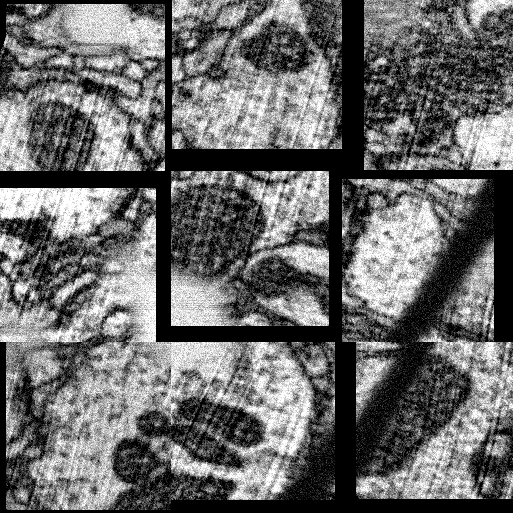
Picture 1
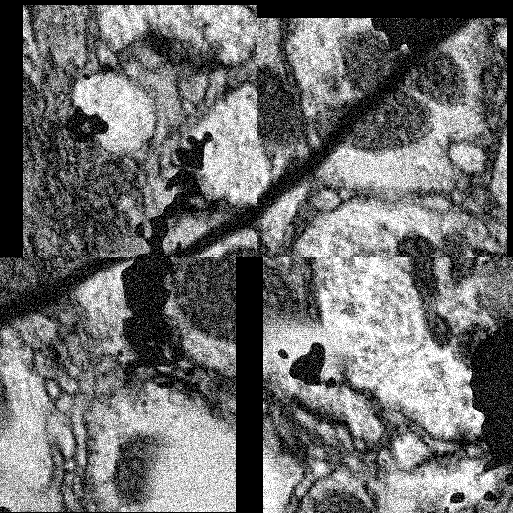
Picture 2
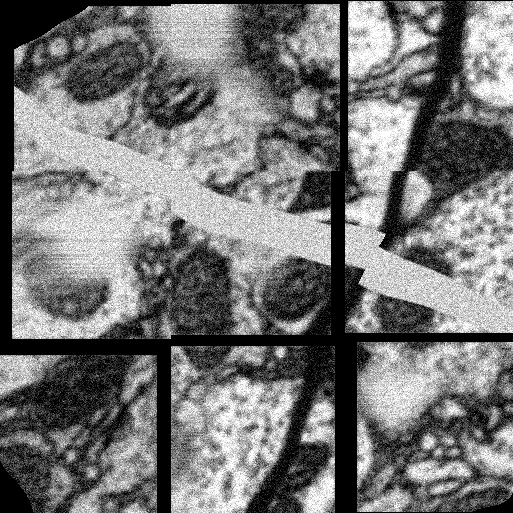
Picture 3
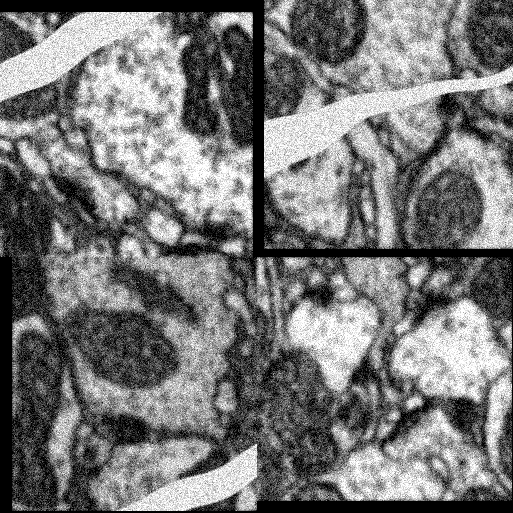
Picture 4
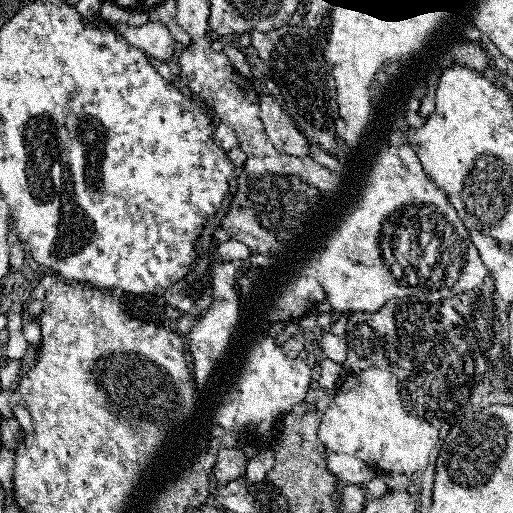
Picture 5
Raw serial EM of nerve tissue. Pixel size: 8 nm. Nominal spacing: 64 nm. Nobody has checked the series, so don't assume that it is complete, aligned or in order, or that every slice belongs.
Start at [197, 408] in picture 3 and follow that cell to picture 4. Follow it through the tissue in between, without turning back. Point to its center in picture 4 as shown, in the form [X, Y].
[77, 137]

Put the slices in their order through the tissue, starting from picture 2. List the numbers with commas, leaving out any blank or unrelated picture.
2, 1, 4, 5, 3

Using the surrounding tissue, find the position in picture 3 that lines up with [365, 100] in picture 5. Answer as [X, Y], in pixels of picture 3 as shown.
[93, 311]

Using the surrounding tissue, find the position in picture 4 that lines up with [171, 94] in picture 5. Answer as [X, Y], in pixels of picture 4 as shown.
[137, 171]

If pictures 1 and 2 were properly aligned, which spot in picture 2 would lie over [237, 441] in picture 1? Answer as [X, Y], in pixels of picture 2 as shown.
[432, 254]

